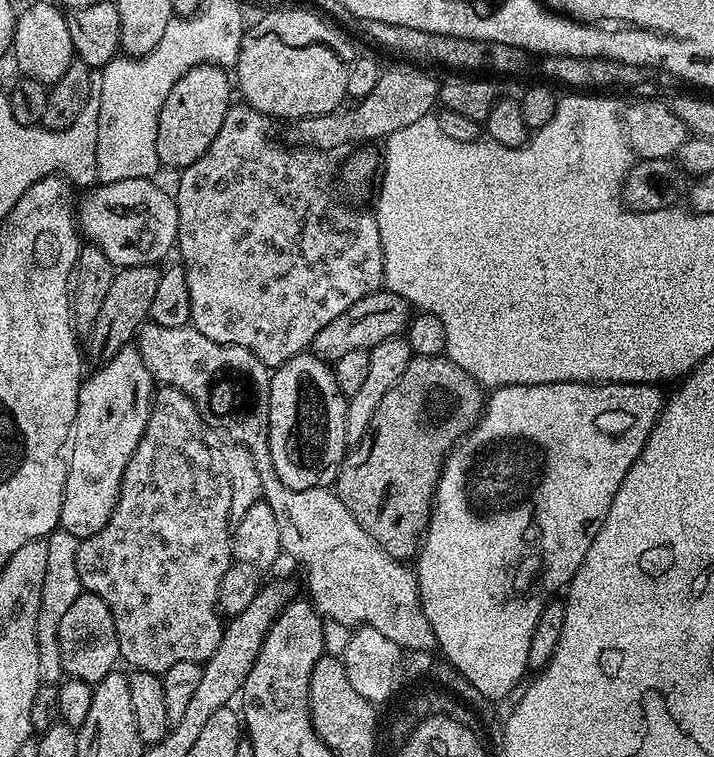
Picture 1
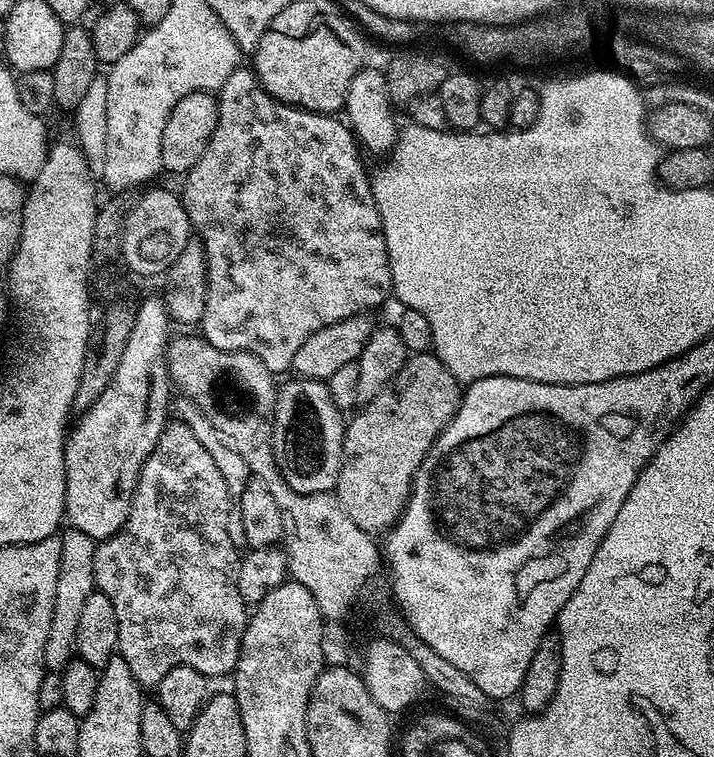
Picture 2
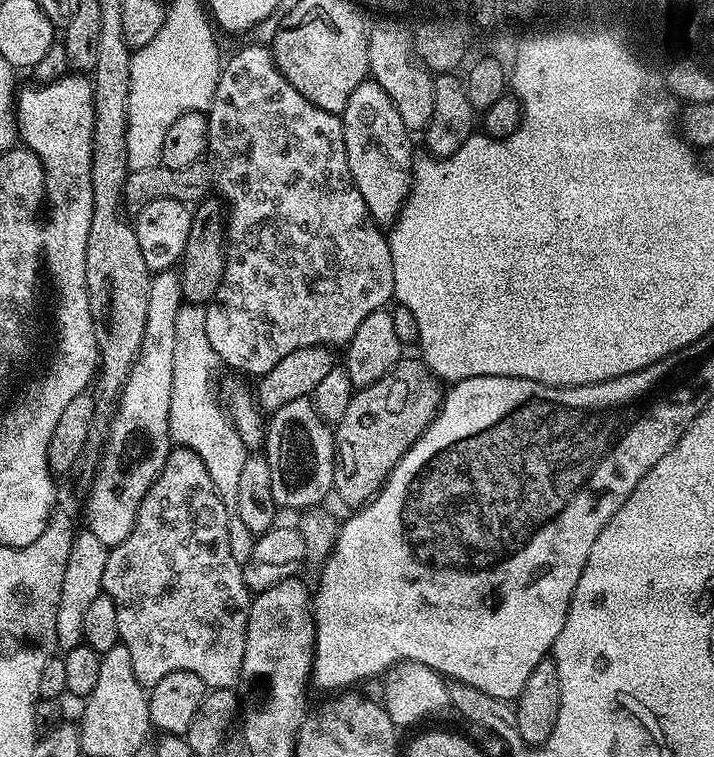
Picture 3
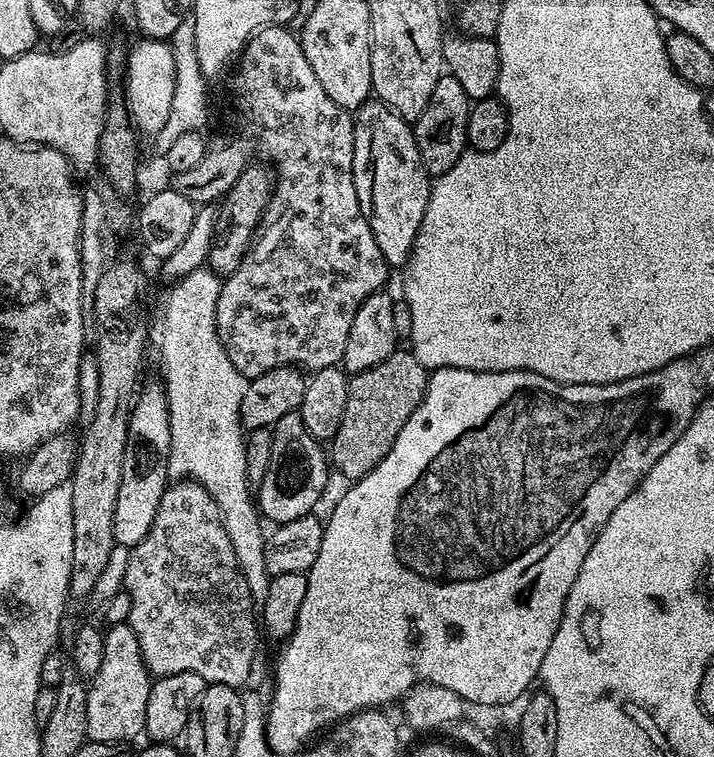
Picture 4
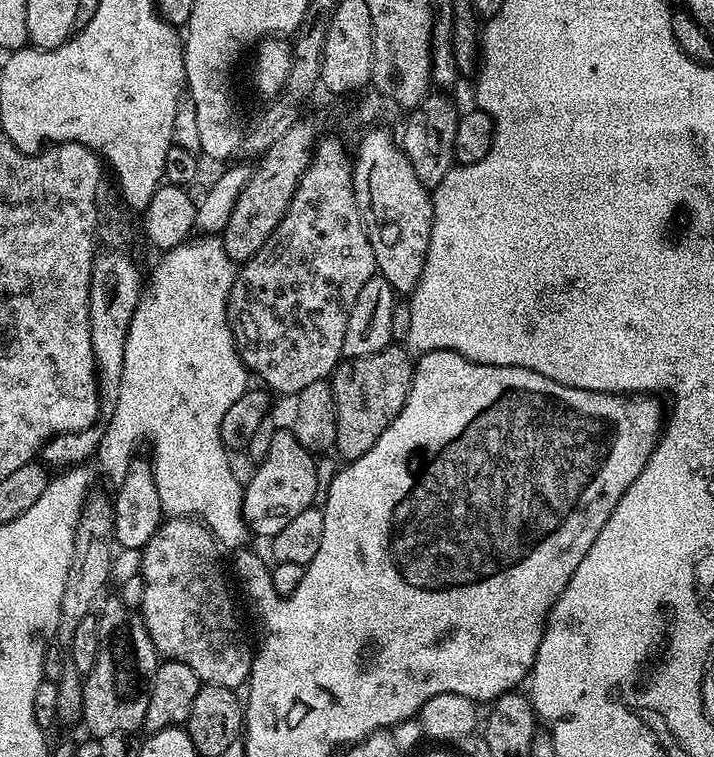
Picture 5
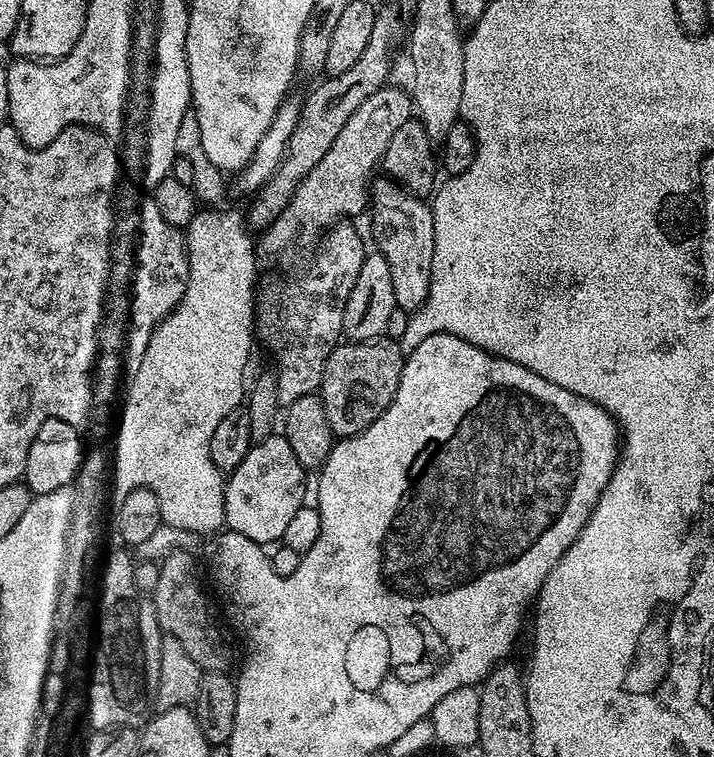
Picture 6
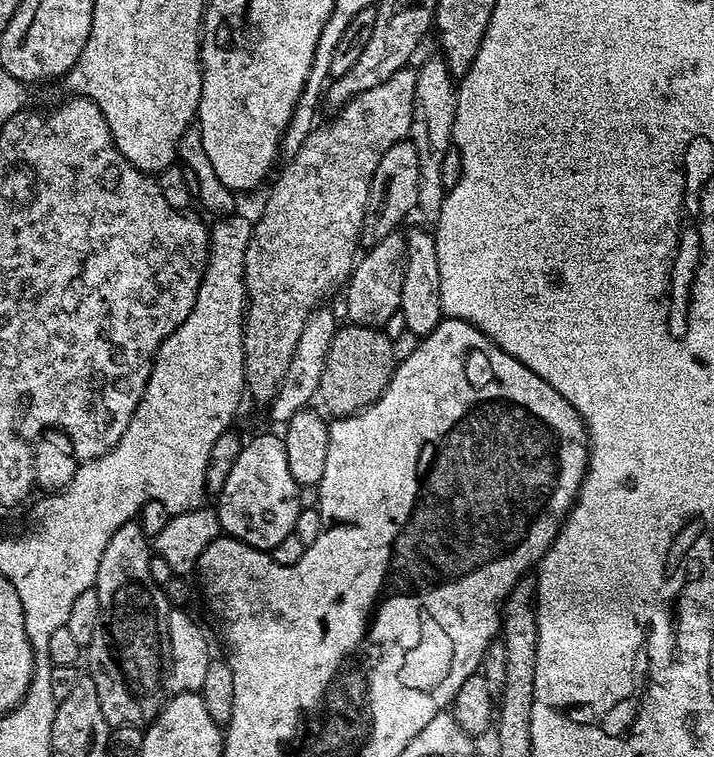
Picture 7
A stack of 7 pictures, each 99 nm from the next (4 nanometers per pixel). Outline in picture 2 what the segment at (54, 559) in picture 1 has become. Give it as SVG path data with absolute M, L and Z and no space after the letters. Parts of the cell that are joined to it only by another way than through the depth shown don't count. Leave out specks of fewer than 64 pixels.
M67 527L60 536L62 553L59 559L58 581L54 592L54 610L51 616L51 628L46 638L44 666L47 671L63 671L74 654L74 632L82 606L94 591L93 550L96 542L74 527Z

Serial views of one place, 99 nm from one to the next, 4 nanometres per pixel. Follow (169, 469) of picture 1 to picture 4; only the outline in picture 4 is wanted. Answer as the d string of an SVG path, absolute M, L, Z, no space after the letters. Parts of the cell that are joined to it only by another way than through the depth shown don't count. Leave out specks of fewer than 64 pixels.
M177 480L165 488L146 538L130 550L123 589L130 596L126 623L134 630L138 646L142 646L142 658L153 677L193 672L208 684L239 689L249 683L248 675L256 660L258 612L252 609L252 591L240 573L218 506L198 481Z

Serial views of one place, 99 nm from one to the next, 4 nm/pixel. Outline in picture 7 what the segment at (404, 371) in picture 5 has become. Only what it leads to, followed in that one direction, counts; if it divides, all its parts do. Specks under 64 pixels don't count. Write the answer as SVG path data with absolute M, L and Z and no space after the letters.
M349 323L347 327L337 327L330 342L318 393L319 399L324 399L325 406L336 418L352 416L355 412L370 407L392 381L398 363L396 345L383 330L354 323Z

